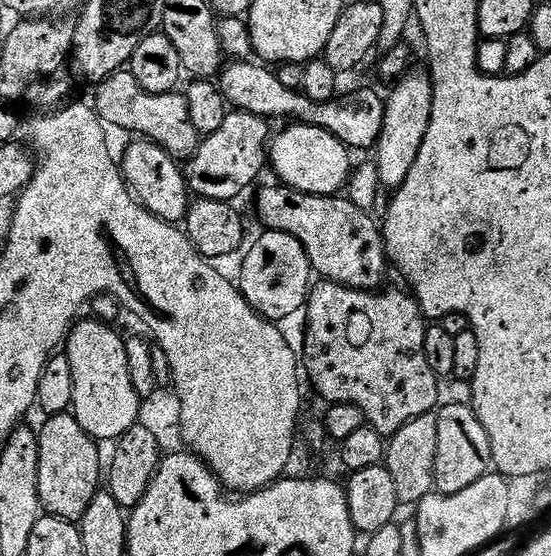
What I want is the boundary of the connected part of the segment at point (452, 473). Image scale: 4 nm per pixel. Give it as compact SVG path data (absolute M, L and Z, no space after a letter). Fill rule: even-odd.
M445 403L436 412L436 417L438 418L438 454L434 466L435 491L447 496L458 494L458 490L466 490L466 486L478 482L478 478L489 475L493 467L490 438L486 434L486 426L478 422L475 412L466 405Z

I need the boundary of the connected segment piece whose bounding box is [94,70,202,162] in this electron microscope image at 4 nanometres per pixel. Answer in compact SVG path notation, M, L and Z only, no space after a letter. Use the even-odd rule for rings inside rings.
M121 70L110 74L105 80L99 81L94 99L96 113L100 115L101 121L109 129L121 128L124 132L136 132L137 137L145 140L152 140L162 150L169 152L173 160L177 162L187 162L198 150L202 139L198 130L194 130L194 122L190 122L190 110L186 106L186 98L179 91L167 92L166 94L150 94L138 86L138 78L130 70Z

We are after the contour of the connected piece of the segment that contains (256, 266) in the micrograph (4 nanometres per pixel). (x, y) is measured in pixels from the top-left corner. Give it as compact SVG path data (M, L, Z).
M265 231L263 235L253 242L252 249L250 244L243 253L244 265L240 268L238 287L264 319L281 322L307 305L314 271L298 238L288 233L271 231Z

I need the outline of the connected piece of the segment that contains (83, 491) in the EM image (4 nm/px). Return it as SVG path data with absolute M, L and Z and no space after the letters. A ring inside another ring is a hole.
M61 414L58 416L47 417L43 421L44 425L39 425L38 435L40 437L40 457L38 458L38 494L40 495L40 507L47 515L57 516L63 520L71 520L73 522L79 522L81 518L86 514L87 507L90 506L90 502L96 497L96 493L101 491L102 488L102 464L100 468L100 448L101 445L97 441L92 439L92 436L86 430L82 430L82 426L77 422L75 415Z

